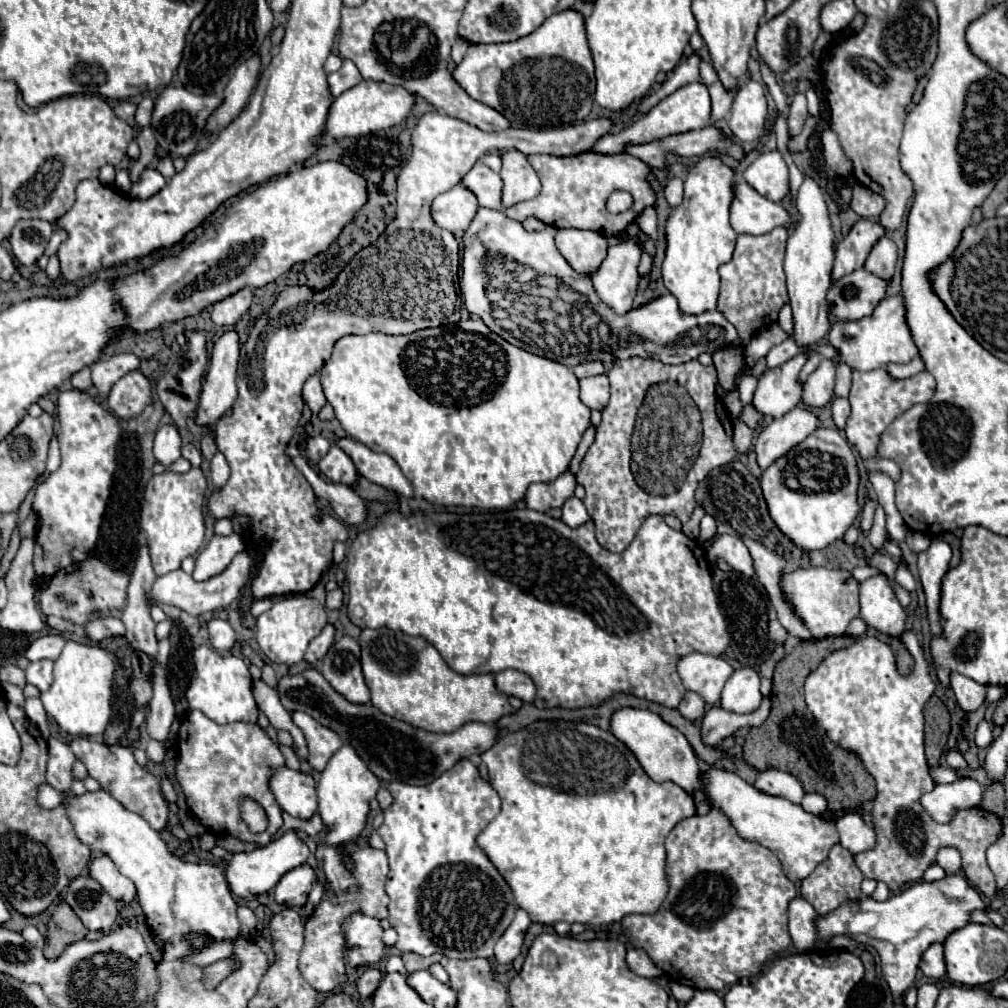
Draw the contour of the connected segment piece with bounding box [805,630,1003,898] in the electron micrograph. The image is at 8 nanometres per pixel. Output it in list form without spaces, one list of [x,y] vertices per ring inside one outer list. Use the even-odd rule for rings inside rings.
[[[907,630],[903,640],[915,658],[915,668],[909,676],[897,672],[895,656],[885,642],[865,636],[847,648],[831,652],[805,682],[807,708],[823,726],[827,738],[843,750],[857,754],[875,778],[877,796],[871,816],[877,842],[873,850],[855,854],[855,862],[865,878],[883,880],[891,892],[899,892],[903,884],[921,880],[923,872],[935,864],[939,848],[953,846],[961,854],[962,869],[969,884],[987,898],[993,898],[995,876],[987,866],[985,852],[1001,836],[1001,818],[977,806],[960,810],[951,822],[940,824],[929,818],[919,804],[921,794],[935,786],[923,754],[923,704],[935,692],[935,684],[917,636]]]

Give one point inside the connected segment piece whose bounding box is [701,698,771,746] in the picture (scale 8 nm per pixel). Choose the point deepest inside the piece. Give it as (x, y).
(717, 724)

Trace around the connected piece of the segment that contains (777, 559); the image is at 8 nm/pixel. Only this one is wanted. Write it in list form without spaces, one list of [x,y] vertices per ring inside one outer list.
[[[733,460],[733,462],[725,464],[725,466],[719,466],[719,468],[711,470],[709,476],[699,484],[695,498],[697,498],[697,504],[703,506],[703,510],[717,520],[717,534],[721,534],[721,532],[735,534],[749,548],[751,558],[753,558],[755,574],[757,574],[759,582],[765,586],[765,590],[767,590],[767,594],[769,594],[769,598],[771,598],[771,602],[773,602],[773,606],[777,610],[777,616],[779,616],[779,622],[783,624],[783,628],[789,634],[793,634],[793,636],[797,636],[801,640],[811,638],[811,632],[793,614],[791,604],[787,602],[787,598],[779,590],[779,576],[783,572],[791,572],[791,570],[809,566],[809,558],[771,520],[771,516],[767,512],[765,498],[761,494],[759,480],[749,472],[749,468],[745,464],[741,464],[739,460]]]

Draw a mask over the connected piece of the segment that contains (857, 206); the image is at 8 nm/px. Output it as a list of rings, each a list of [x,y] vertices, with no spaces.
[[[855,184],[851,188],[849,206],[859,218],[877,218],[885,208],[885,198],[871,192],[869,188],[865,188],[861,184]]]

